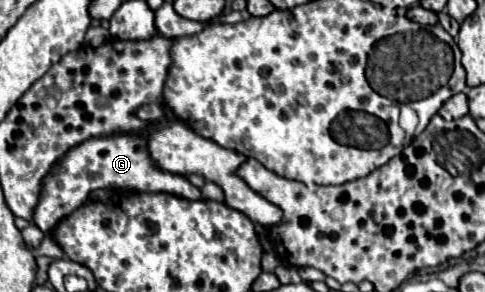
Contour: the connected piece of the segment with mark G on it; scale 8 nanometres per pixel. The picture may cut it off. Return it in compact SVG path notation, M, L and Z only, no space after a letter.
M109 136L109 138L89 138L77 148L69 150L65 158L49 172L43 180L43 190L39 204L35 208L33 222L49 234L69 212L77 210L97 188L121 188L135 192L169 192L187 200L199 200L201 190L195 188L185 176L169 174L159 170L145 152L143 136Z

